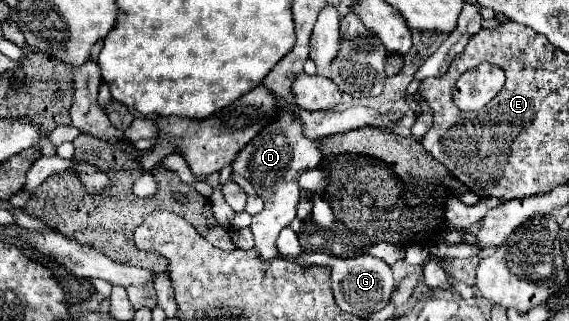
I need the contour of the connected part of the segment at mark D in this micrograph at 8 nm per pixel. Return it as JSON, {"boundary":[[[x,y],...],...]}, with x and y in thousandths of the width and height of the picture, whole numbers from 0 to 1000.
{"boundary":[[[494,358],[476,396],[466,396],[413,495],[409,533],[441,564],[452,607],[462,620],[466,651],[445,676],[441,720],[448,732],[448,782],[455,782],[459,807],[487,807],[483,745],[497,707],[504,707],[518,682],[522,632],[529,620],[525,595],[525,545],[540,526],[554,526],[564,502],[564,470],[557,439],[547,445],[525,408],[525,383],[511,383],[504,358]]]}

